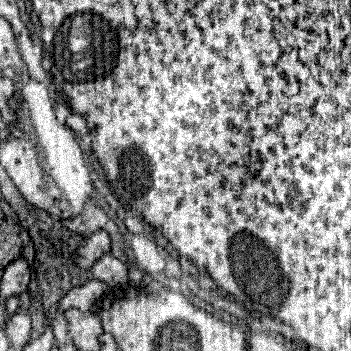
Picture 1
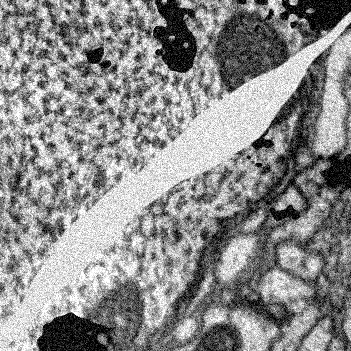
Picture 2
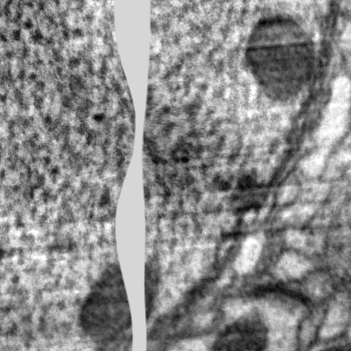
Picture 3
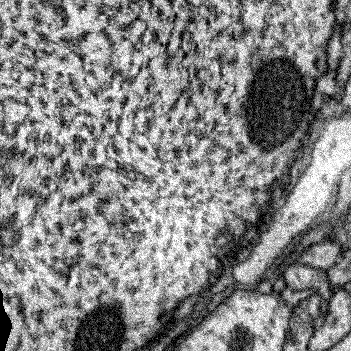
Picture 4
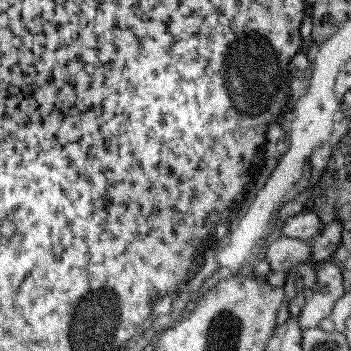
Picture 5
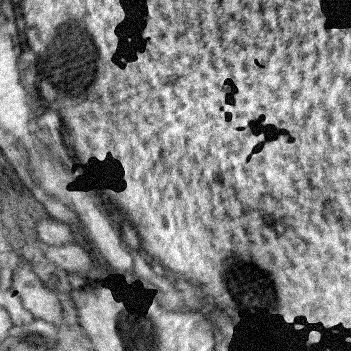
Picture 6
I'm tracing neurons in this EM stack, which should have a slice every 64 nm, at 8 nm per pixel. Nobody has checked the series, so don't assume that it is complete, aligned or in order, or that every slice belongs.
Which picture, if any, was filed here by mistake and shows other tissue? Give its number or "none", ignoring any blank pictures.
none

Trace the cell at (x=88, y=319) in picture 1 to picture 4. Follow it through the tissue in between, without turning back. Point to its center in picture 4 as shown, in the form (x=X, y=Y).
(x=340, y=318)

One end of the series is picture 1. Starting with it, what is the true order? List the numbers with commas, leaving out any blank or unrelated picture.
1, 3, 2, 6, 5, 4

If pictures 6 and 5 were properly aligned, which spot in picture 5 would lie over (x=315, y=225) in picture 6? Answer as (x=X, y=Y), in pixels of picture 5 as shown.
(x=22, y=246)

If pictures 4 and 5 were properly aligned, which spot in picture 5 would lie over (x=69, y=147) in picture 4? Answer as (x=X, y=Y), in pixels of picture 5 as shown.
(x=49, y=151)

